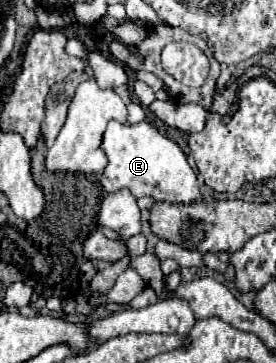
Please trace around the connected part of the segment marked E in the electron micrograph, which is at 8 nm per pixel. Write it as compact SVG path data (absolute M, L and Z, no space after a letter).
M111 120L103 134L101 150L109 158L109 164L99 178L105 192L117 192L121 188L129 188L135 198L151 196L157 202L171 202L171 204L189 204L201 196L197 176L189 166L185 152L173 140L159 134L159 130L147 122L121 124Z

